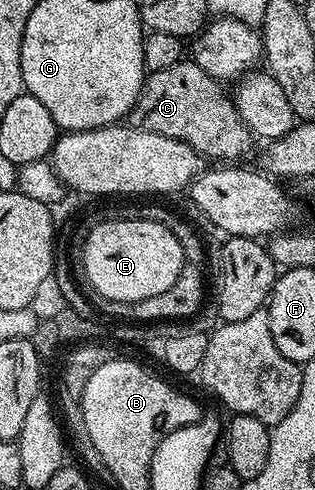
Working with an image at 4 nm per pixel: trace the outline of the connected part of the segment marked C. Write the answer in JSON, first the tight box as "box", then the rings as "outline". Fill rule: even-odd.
{"box":[129,60,253,164],"outline":[[[184,60],[172,64],[170,68],[161,68],[161,72],[150,72],[143,79],[143,87],[133,104],[129,115],[130,125],[145,132],[157,132],[161,136],[169,136],[173,140],[181,140],[189,144],[204,159],[216,158],[219,164],[235,164],[251,150],[253,135],[250,128],[241,120],[232,97],[222,90],[220,83],[209,72],[200,68],[194,60]]]}

